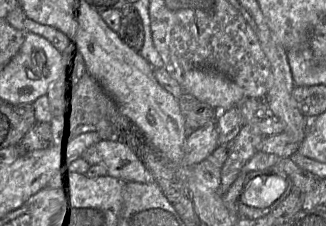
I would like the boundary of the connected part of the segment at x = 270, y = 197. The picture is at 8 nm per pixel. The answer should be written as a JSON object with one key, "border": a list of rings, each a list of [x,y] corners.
{"border":[[[277,175],[257,176],[246,184],[240,202],[249,207],[264,209],[279,200],[286,189],[286,181]]]}

